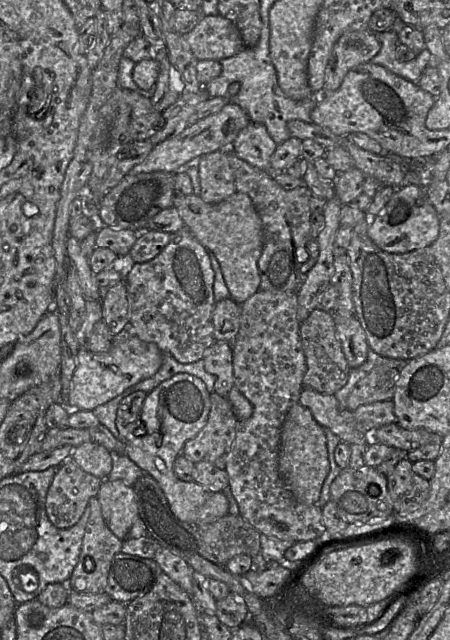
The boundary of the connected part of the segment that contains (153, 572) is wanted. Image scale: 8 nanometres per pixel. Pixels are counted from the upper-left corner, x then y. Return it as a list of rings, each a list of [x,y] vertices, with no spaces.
[[[121,551],[111,561],[104,593],[108,594],[112,601],[127,604],[148,593],[162,572],[159,565],[153,559],[142,558]]]

